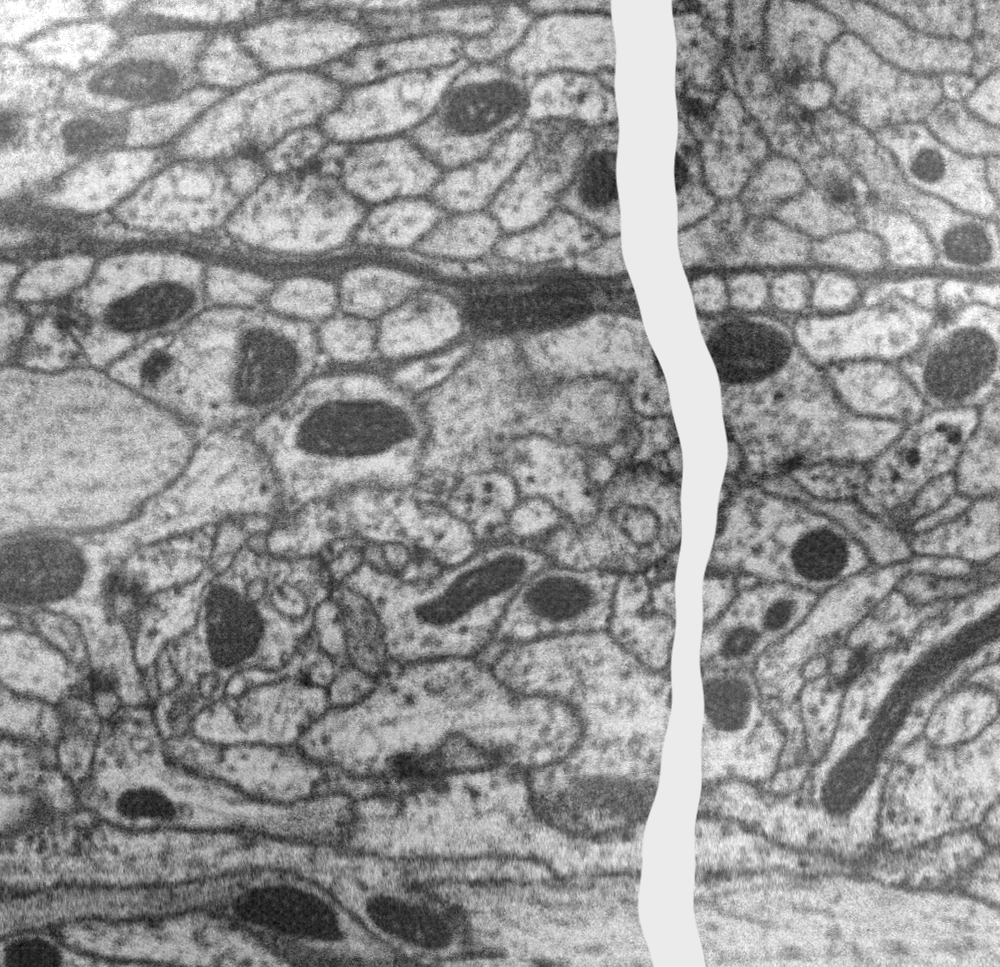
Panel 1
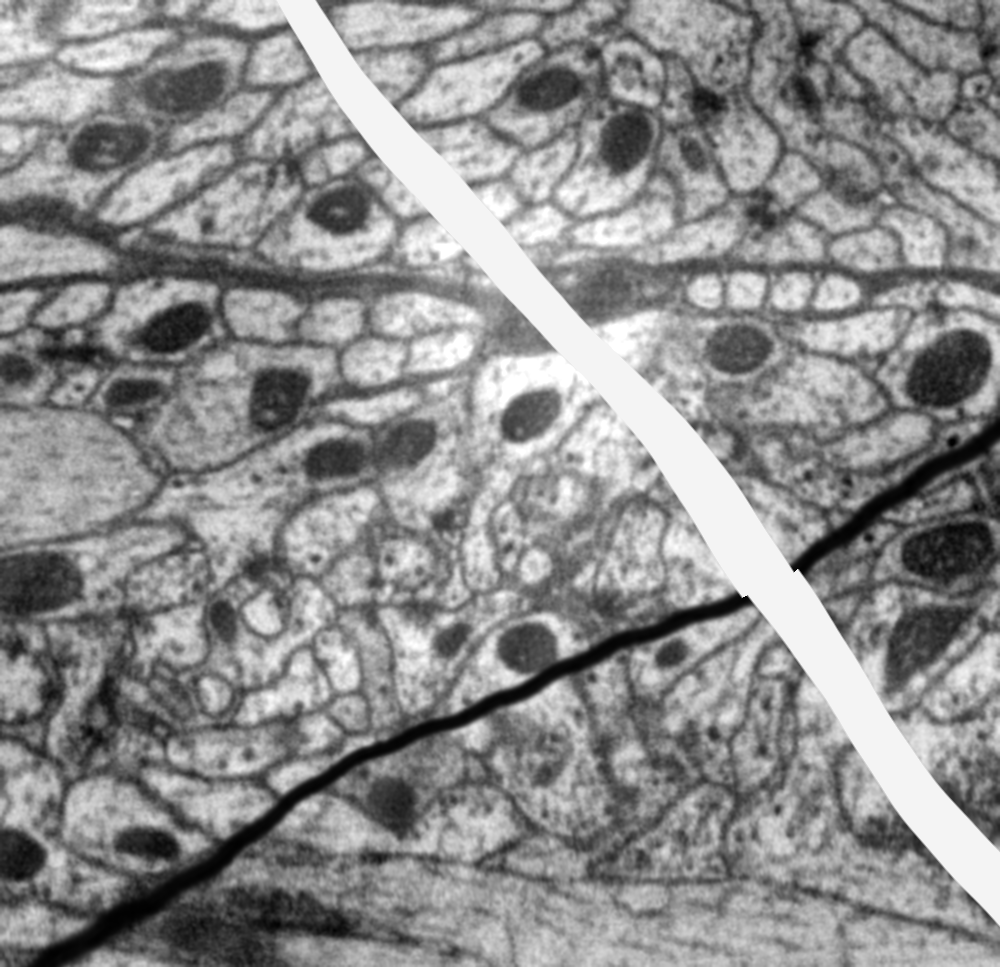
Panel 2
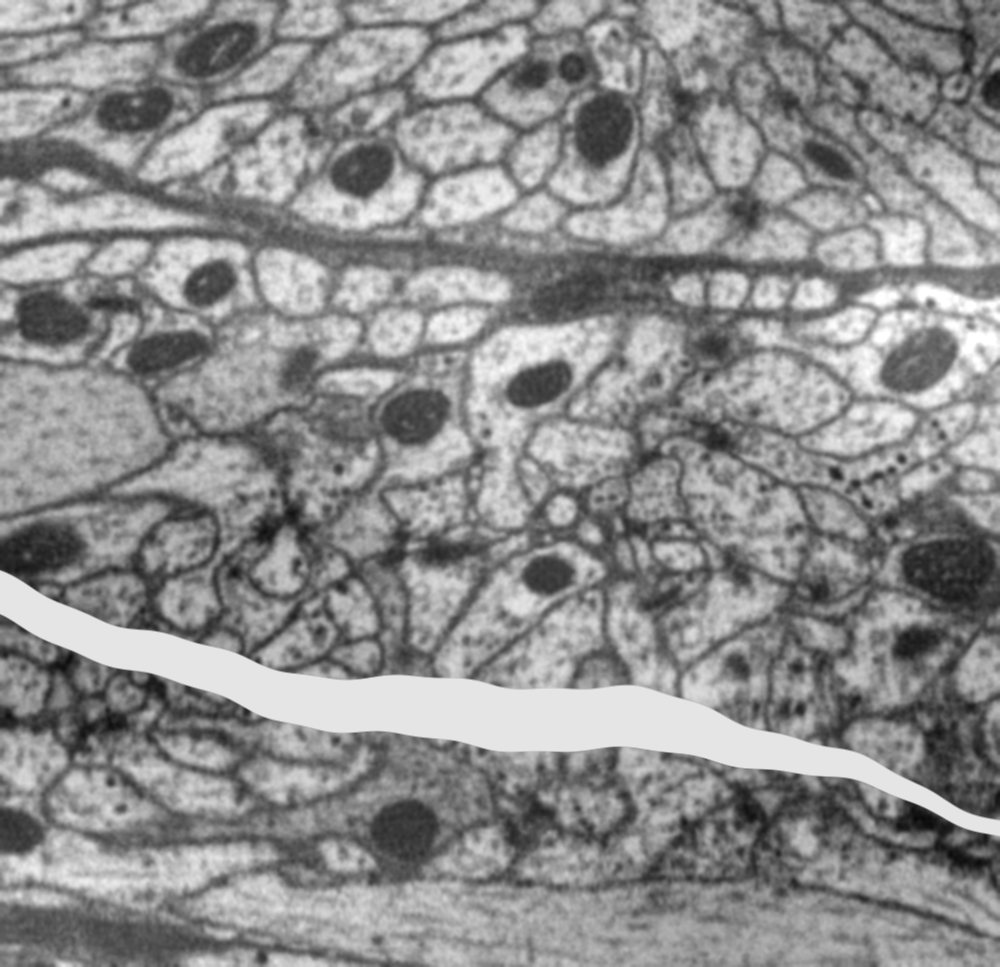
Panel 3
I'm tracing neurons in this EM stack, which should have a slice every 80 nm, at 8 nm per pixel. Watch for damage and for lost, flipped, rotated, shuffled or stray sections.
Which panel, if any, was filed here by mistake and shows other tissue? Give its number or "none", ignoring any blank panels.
none

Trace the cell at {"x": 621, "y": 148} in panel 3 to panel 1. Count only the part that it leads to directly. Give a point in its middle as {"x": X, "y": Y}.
{"x": 532, "y": 194}

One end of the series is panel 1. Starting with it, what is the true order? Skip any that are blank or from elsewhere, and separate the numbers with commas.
1, 2, 3

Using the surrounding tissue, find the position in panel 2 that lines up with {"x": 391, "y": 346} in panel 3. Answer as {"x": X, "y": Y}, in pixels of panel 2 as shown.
{"x": 379, "y": 375}

